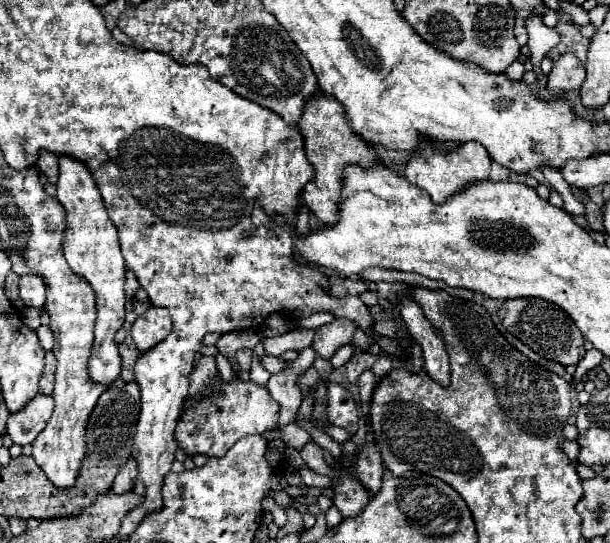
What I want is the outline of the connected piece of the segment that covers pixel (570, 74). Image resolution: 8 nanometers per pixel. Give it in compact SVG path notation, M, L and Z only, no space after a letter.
M565 53L555 61L551 73L547 75L547 89L553 93L579 91L583 79L585 79L583 63L575 55Z

